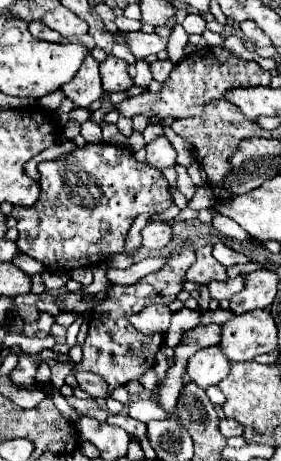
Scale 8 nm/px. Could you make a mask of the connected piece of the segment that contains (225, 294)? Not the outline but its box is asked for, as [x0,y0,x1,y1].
[207,277,243,301]

